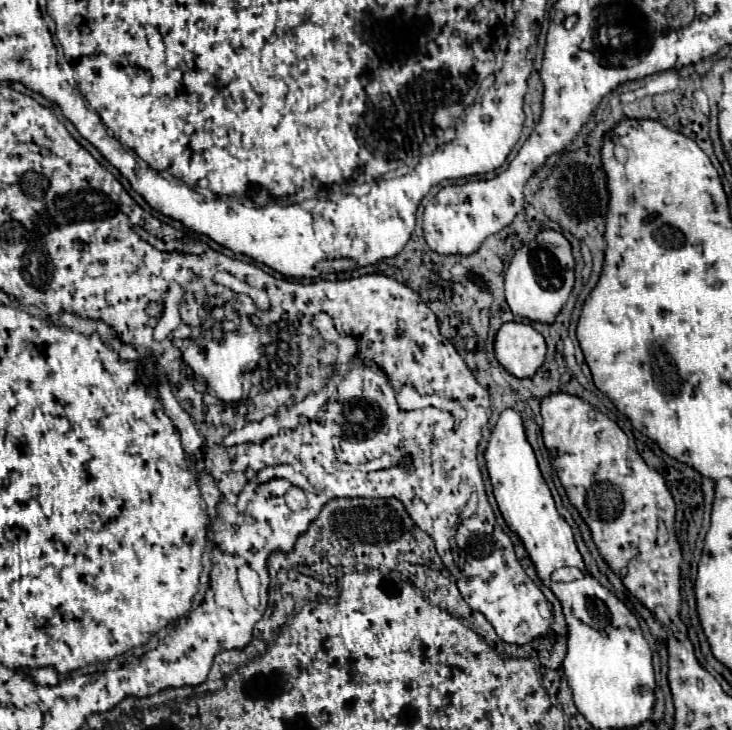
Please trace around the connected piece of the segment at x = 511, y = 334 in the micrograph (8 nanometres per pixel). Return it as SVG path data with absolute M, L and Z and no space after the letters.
M503 323L495 339L495 357L513 377L533 377L545 361L545 339L531 325Z

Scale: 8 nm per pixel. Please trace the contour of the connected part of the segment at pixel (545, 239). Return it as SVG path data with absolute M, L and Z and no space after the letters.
M541 231L533 243L535 247L523 245L511 259L505 273L505 297L513 315L539 323L553 323L573 291L575 259L571 243L557 231Z

